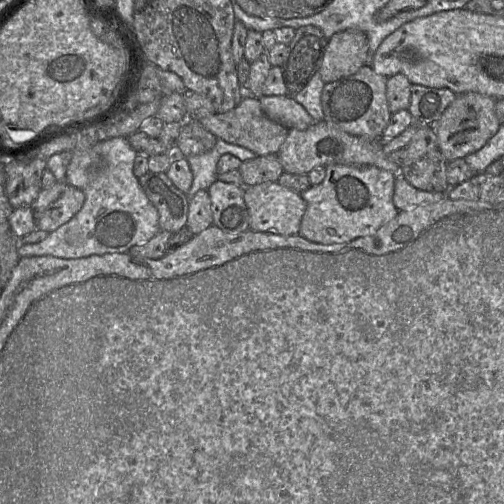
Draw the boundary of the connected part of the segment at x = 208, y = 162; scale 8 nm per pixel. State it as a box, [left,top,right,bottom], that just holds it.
[187,139,257,201]

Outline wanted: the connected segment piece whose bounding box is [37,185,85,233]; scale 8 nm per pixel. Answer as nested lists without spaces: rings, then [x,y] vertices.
[[[67,185],[62,195],[37,220],[37,228],[48,233],[58,229],[74,217],[85,202],[85,193]]]

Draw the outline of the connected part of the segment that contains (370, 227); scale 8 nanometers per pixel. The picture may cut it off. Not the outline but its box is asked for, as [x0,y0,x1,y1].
[299,166,399,244]

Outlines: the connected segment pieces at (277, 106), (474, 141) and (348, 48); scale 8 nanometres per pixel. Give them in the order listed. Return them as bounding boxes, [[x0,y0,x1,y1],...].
[[259,95,316,130],[433,92,501,162],[319,29,368,83]]

